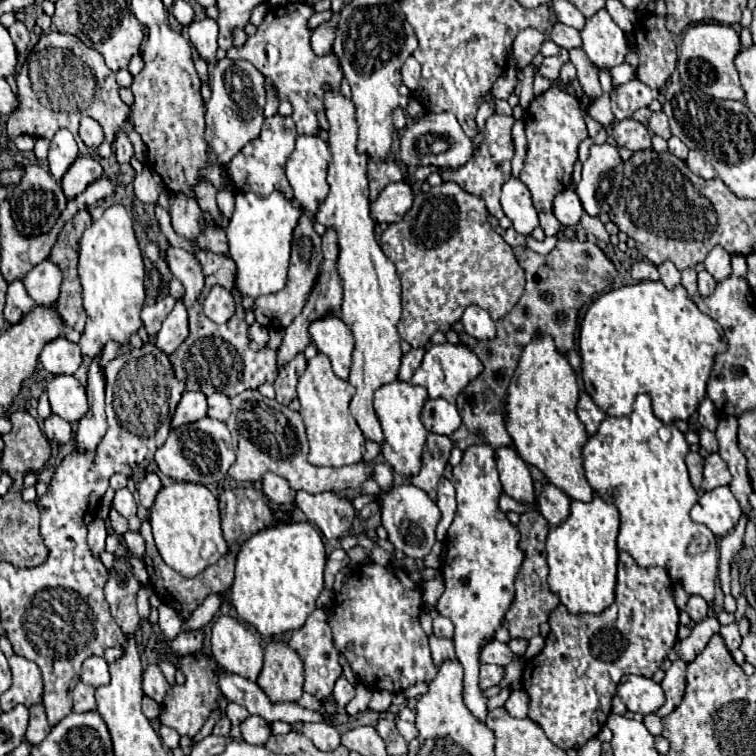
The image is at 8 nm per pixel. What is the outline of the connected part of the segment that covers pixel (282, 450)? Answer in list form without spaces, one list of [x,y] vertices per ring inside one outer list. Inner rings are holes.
[[[247,390],[237,394],[233,400],[233,412],[227,420],[229,430],[235,432],[235,454],[237,460],[229,468],[229,474],[235,480],[259,482],[265,472],[273,472],[289,480],[293,490],[305,490],[309,494],[319,492],[343,492],[347,488],[359,488],[373,476],[373,462],[357,462],[343,468],[317,468],[307,460],[309,444],[305,436],[305,426],[301,414],[261,396],[257,390]]]

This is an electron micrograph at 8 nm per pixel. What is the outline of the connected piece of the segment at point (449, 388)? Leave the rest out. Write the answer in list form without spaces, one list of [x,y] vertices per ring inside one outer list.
[[[433,344],[427,352],[425,352],[425,358],[421,362],[421,366],[417,368],[417,372],[413,374],[411,378],[411,384],[417,384],[417,386],[423,386],[427,388],[429,392],[429,398],[445,398],[449,400],[451,404],[455,404],[455,398],[457,394],[483,370],[479,358],[469,350],[465,348],[463,344]]]

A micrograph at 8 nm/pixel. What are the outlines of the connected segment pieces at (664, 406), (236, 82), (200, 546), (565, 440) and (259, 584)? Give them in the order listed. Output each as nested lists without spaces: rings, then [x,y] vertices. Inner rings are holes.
[[[637,282],[605,292],[589,306],[579,330],[583,388],[607,416],[629,416],[635,396],[645,392],[651,396],[653,414],[661,422],[671,424],[675,420],[687,420],[705,398],[713,356],[725,348],[727,344],[719,332],[719,324],[695,306],[683,286],[667,290],[661,282]]]
[[[223,58],[217,62],[209,84],[213,94],[209,100],[209,110],[205,114],[205,120],[207,120],[205,140],[211,150],[211,160],[217,164],[227,164],[245,144],[249,144],[261,134],[261,126],[265,120],[263,74],[247,60]]]
[[[173,482],[163,486],[151,506],[149,522],[161,558],[185,578],[197,576],[227,552],[227,544],[221,534],[217,498],[203,484]]]
[[[539,332],[523,348],[515,382],[507,390],[505,424],[517,454],[527,464],[537,466],[551,484],[569,494],[573,500],[589,502],[593,488],[585,478],[581,460],[581,452],[589,440],[589,434],[577,416],[579,394],[581,388],[577,384],[577,374],[569,360],[557,350],[549,334]]]
[[[309,522],[269,526],[253,534],[237,554],[235,582],[229,600],[239,618],[263,636],[281,636],[305,624],[323,590],[325,548],[317,528]]]

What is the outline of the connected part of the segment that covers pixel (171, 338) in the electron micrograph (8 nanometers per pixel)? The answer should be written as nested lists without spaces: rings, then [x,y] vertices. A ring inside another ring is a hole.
[[[179,300],[175,304],[175,308],[171,310],[171,314],[163,320],[163,326],[157,332],[155,344],[163,352],[171,354],[173,350],[177,350],[183,344],[187,334],[189,334],[189,330],[187,330],[187,306]]]

